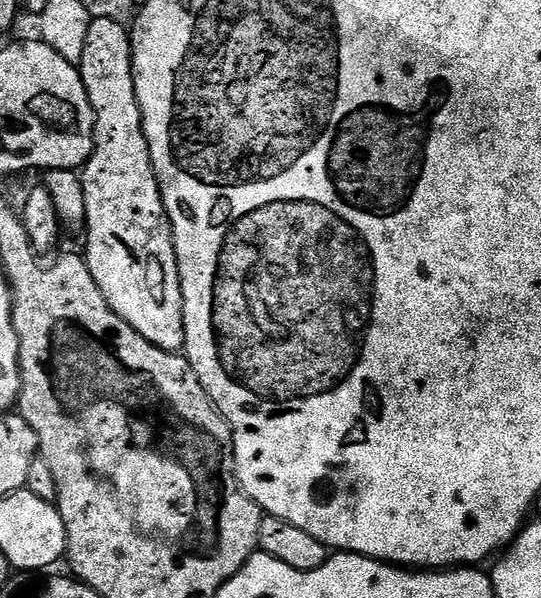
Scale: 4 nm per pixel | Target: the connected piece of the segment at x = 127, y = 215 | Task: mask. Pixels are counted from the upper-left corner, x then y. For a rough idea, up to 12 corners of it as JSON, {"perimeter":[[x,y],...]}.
{"perimeter":[[93,18],[78,68],[88,270],[142,339],[184,348],[172,225],[126,25]]}

